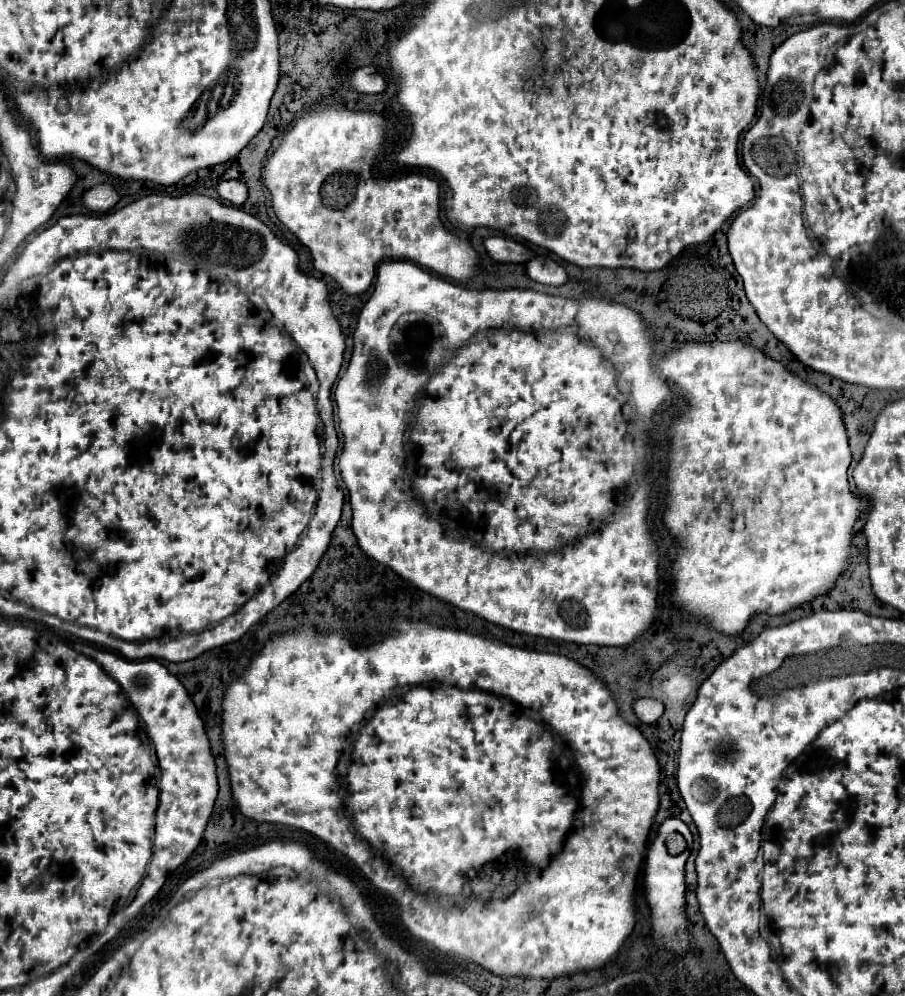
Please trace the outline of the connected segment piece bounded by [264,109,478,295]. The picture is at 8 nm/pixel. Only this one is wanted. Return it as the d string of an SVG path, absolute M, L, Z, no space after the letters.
M326 109L298 117L264 167L264 183L270 189L278 219L310 249L314 269L334 277L352 295L360 295L370 287L376 265L386 259L406 259L456 282L468 281L476 271L478 255L466 241L444 229L438 217L438 183L420 173L382 181L372 177L370 169L378 145L384 143L384 129L386 121L380 115L346 109Z

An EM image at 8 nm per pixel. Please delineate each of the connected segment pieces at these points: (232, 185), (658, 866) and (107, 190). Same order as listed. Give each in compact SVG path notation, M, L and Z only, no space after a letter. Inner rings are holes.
M222 181L218 185L218 193L232 205L242 205L248 199L248 187L240 181Z
M666 821L660 831L656 841L650 845L648 855L646 855L646 865L644 865L644 887L646 887L646 899L648 905L652 909L652 927L654 927L654 937L658 941L662 941L670 951L674 953L686 953L688 951L688 933L686 929L686 915L684 915L684 863L688 859L690 853L682 853L686 849L686 841L684 837L680 837L680 833L672 833L672 831L682 831L682 833L690 833L688 827L682 821ZM672 833L672 837L668 837L668 851L664 849L664 841L666 835Z
M102 183L102 185L92 187L92 189L86 191L84 197L82 197L82 201L84 201L84 205L86 205L88 209L100 211L100 213L112 209L112 207L118 203L118 199L120 199L118 191L116 191L112 185L108 185L108 183Z

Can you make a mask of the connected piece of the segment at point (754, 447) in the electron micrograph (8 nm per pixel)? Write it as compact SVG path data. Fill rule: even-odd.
M702 343L702 345L684 345L684 347L680 347L678 351L674 351L674 353L670 353L670 355L666 355L664 359L660 359L660 361L656 361L654 365L656 365L656 373L659 374L659 370L657 367L660 367L660 371L662 371L662 375L666 375L668 379L672 379L676 385L680 385L688 395L690 395L690 409L686 411L686 415L684 417L680 417L680 419L676 419L674 421L674 425L672 425L672 437L670 437L670 443L672 443L672 451L670 451L670 507L668 507L668 511L666 511L666 515L664 515L664 523L666 523L666 527L670 529L670 533L672 535L676 535L678 539L680 539L680 549L678 549L678 559L676 559L676 563L674 563L674 567L672 567L672 575L674 575L674 595L672 595L672 599L674 599L674 603L676 605L680 605L682 607L682 611L684 613L694 613L694 615L698 615L698 617L702 617L704 621L708 621L708 625L710 627L714 627L716 631L724 631L724 633L728 633L728 635L734 635L734 633L738 633L738 631L742 631L744 627L746 627L746 621L754 615L754 613L768 613L768 615L782 615L782 613L786 613L786 611L790 611L792 607L796 607L796 605L802 605L804 601L810 601L812 597L816 597L816 595L820 595L820 593L824 593L824 591L828 591L828 587L832 587L832 583L836 581L836 577L844 571L844 567L846 567L846 559L848 559L848 555L850 555L850 547L852 547L852 535L854 535L854 531L852 531L852 525L856 523L856 519L858 519L858 515L862 513L862 511L866 511L868 509L868 503L866 501L860 501L860 499L854 499L854 495L850 493L850 487L848 487L848 477L846 477L846 471L848 471L848 465L850 465L850 447L848 447L848 437L846 437L846 431L844 431L844 423L842 423L842 413L840 413L840 409L838 409L838 405L828 397L828 395L824 395L824 393L820 393L816 387L812 387L812 385L808 385L808 383L804 383L798 375L794 375L794 373L790 373L786 367L782 367L778 361L774 361L774 359L770 359L770 357L766 357L764 353L760 353L758 349L754 349L754 347L746 347L746 345L742 345L742 343Z

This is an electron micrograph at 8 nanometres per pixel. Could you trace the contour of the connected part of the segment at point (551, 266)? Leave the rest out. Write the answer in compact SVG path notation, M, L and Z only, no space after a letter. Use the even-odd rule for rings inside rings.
M544 255L532 257L530 261L524 263L524 267L526 267L528 277L542 283L542 285L556 285L558 287L558 285L564 285L568 279L564 267Z

